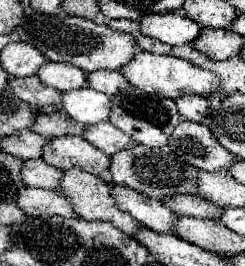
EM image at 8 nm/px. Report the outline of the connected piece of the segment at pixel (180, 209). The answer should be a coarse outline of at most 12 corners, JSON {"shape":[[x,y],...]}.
{"shape":[[175,195],[163,203],[177,215],[219,217],[219,207],[199,195]]}

